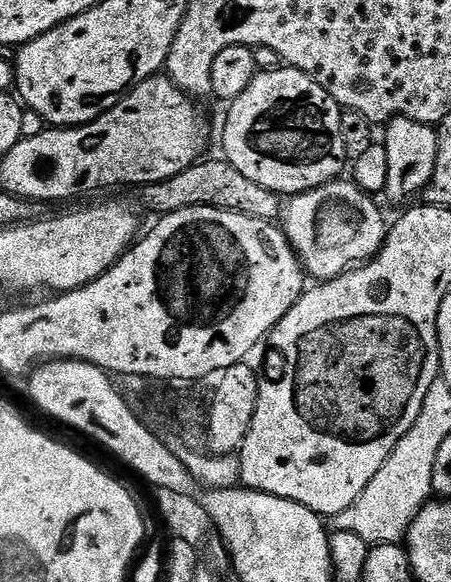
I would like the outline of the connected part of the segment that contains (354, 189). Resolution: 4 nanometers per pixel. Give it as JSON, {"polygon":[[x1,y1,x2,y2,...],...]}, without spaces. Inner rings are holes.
{"polygon":[[338,177,329,183,319,185,310,191,304,191,292,196,283,207,283,230,293,246,302,267,314,280,324,281,334,279,350,270,354,265,360,265,376,255,377,250,385,243,387,222,377,208,378,200,364,191,358,183,345,177]]}

